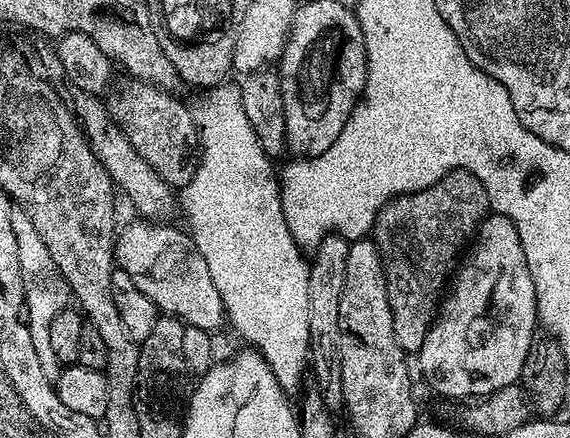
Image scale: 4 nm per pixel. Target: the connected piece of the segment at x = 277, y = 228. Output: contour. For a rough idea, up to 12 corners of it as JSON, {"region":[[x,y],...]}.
{"region":[[240,85],[180,208],[229,325],[301,395],[308,276]]}

